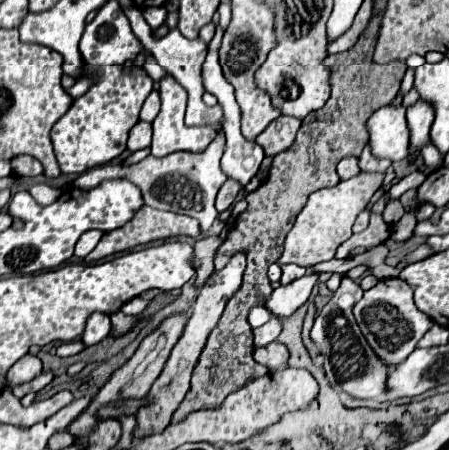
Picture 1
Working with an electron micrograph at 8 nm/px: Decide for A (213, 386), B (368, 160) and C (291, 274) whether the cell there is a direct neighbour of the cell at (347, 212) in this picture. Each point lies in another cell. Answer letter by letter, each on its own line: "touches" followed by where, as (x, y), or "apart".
A: touches (298, 214)
B: touches (373, 172)
C: touches (296, 265)

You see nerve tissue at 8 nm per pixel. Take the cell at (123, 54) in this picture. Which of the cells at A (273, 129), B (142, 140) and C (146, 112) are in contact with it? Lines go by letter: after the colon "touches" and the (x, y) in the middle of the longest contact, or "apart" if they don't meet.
A: apart
B: touches (128, 133)
C: touches (143, 103)

